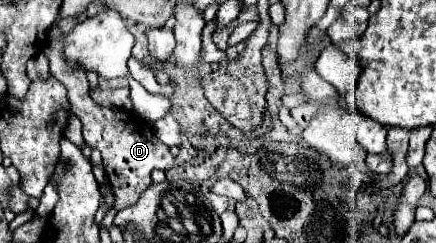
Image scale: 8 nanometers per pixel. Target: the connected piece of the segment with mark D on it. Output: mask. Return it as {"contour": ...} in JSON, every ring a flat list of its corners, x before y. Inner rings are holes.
{"contour":[[63,37,61,39,51,39,47,41,47,45,43,47,43,53,49,59,51,65,51,75,61,81,67,89,67,97,69,97,69,105,71,105,71,113,77,115,83,123,83,139,89,147,99,149,101,157,103,157,103,167,107,173,107,179,113,187,113,195,115,195,115,203,113,209,121,211,129,205,133,205,139,195,145,191,147,185,151,185,151,171,153,169,171,169,175,165,173,155,169,153,169,147,163,145,157,137,155,137,155,129,149,121,145,121,143,117,135,115,135,113,127,113,127,111,119,111,119,109,107,109,101,107,97,101,91,99,89,95,90,84,86,73,83,71,75,71,71,67,67,67,67,63,63,63]]}

